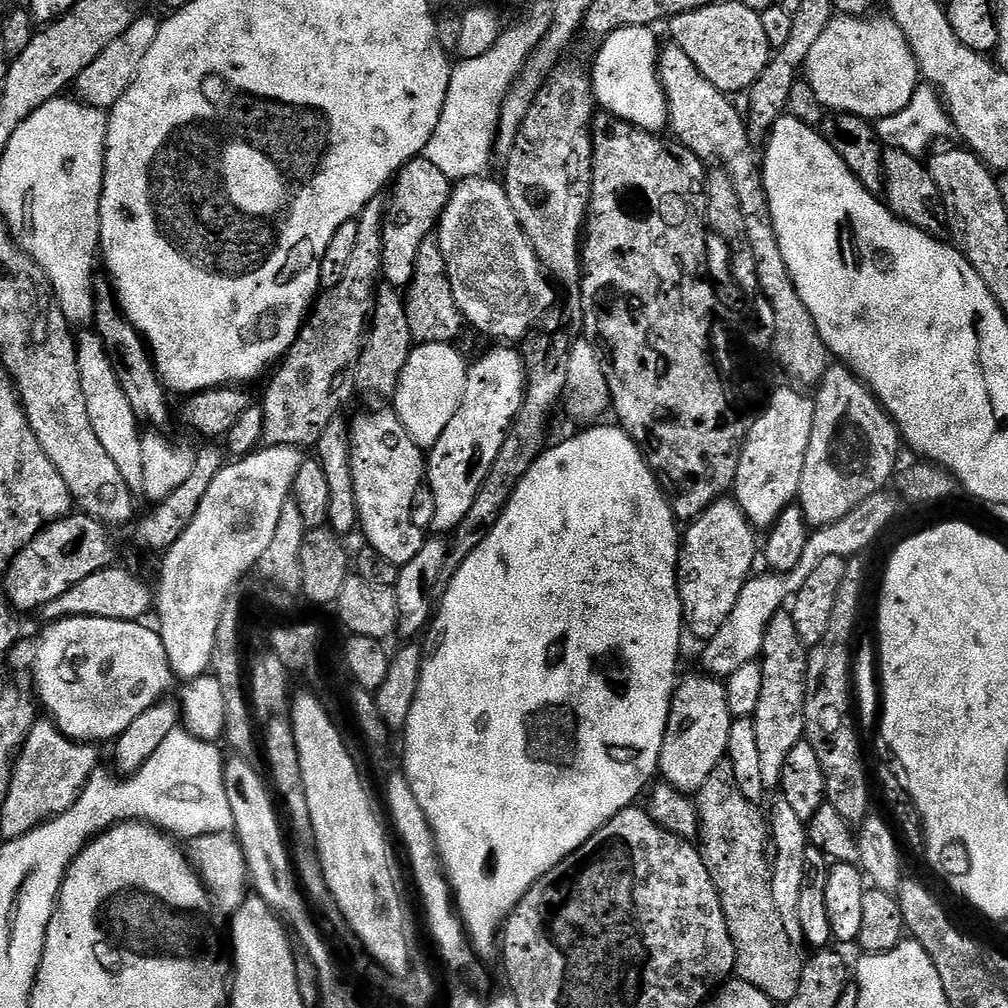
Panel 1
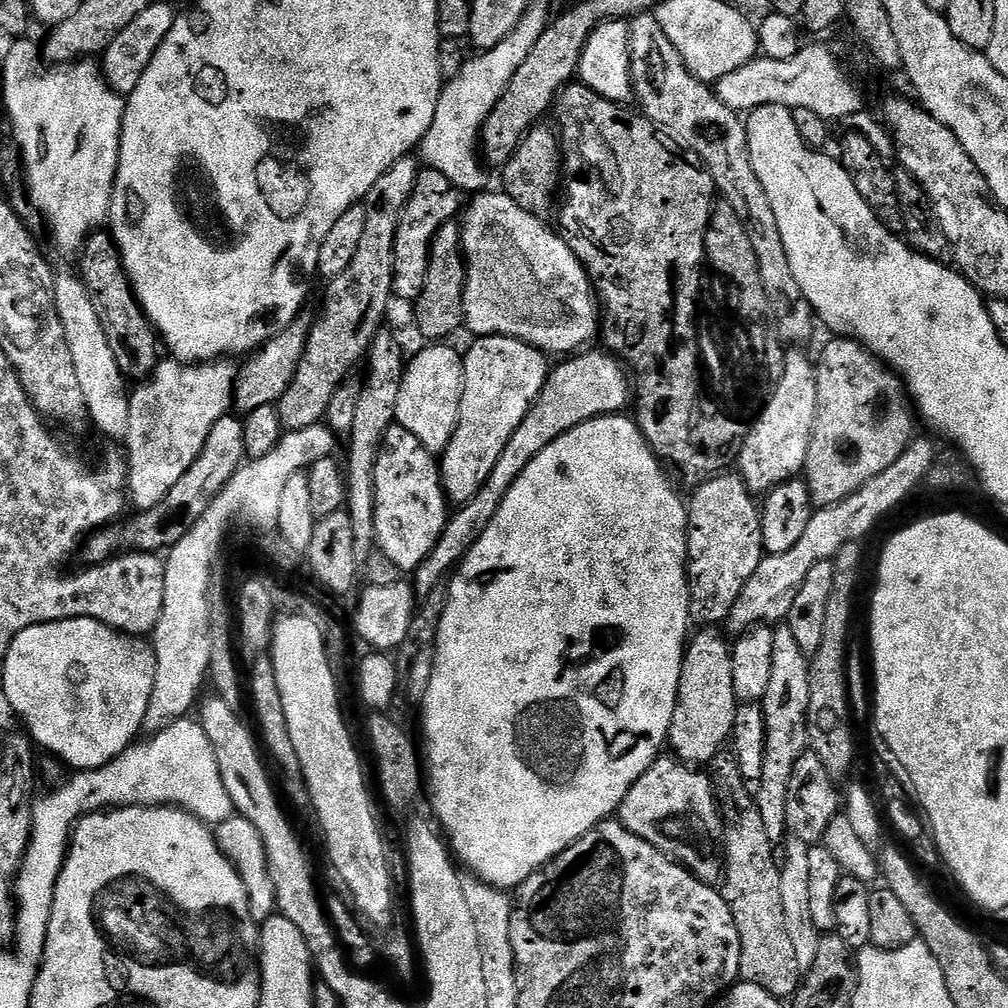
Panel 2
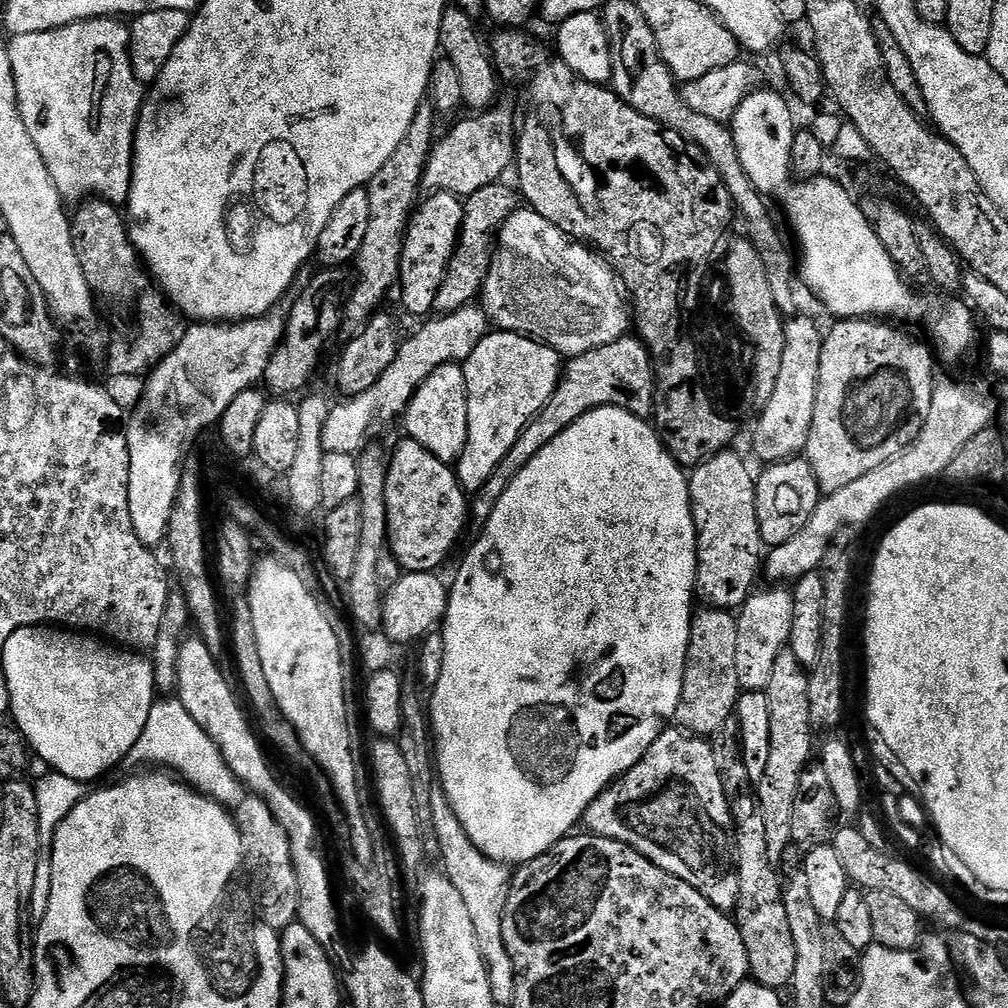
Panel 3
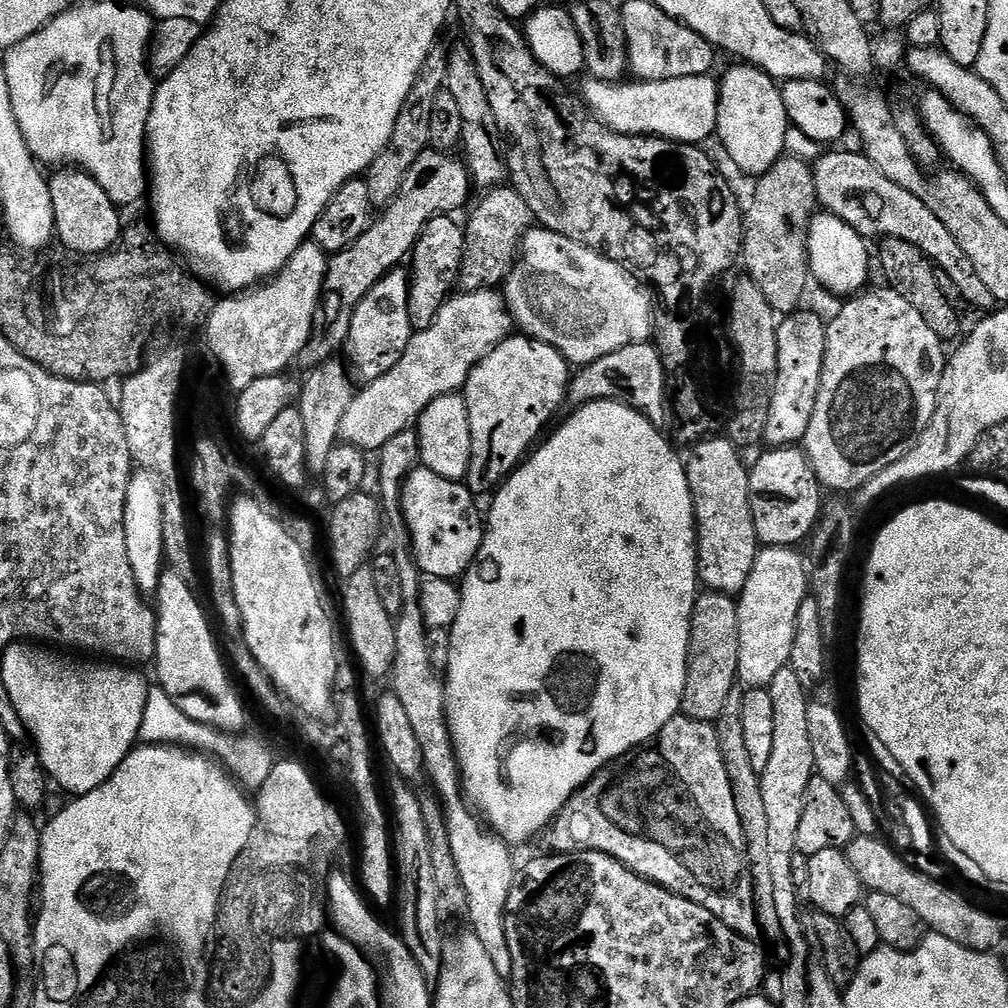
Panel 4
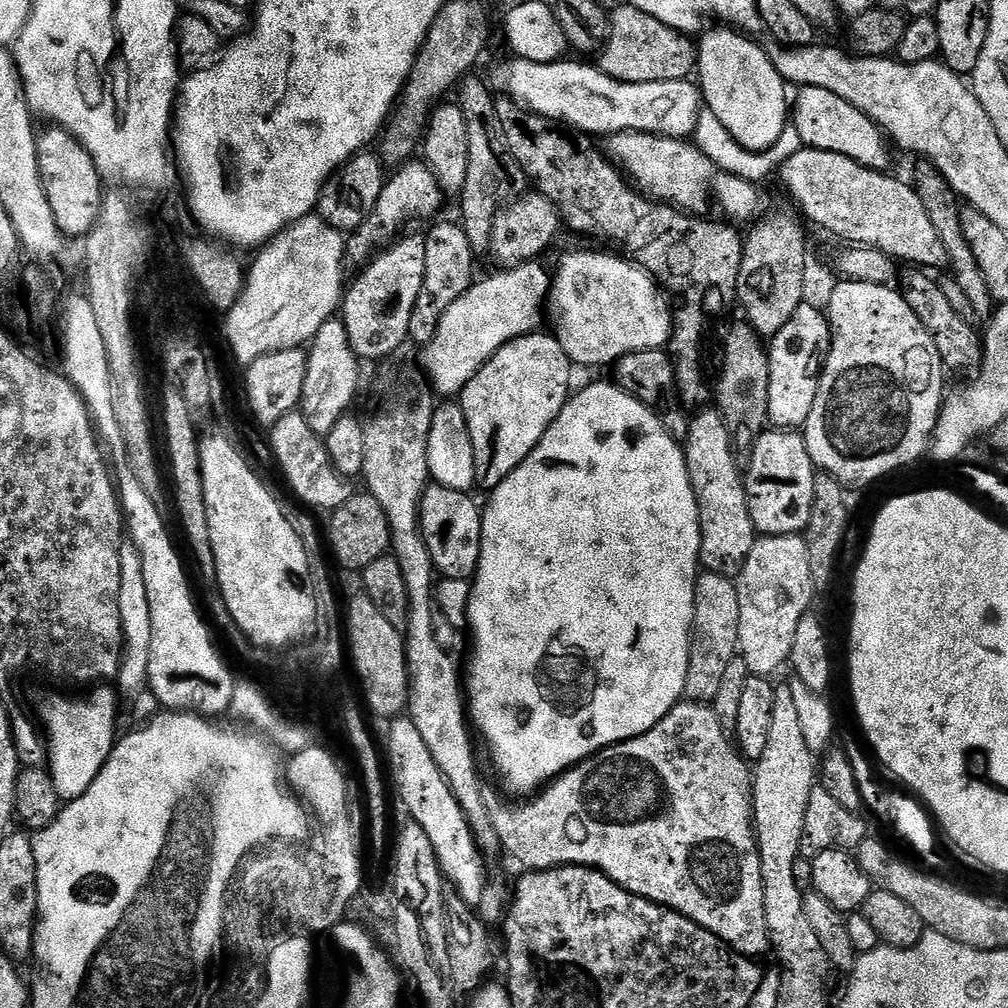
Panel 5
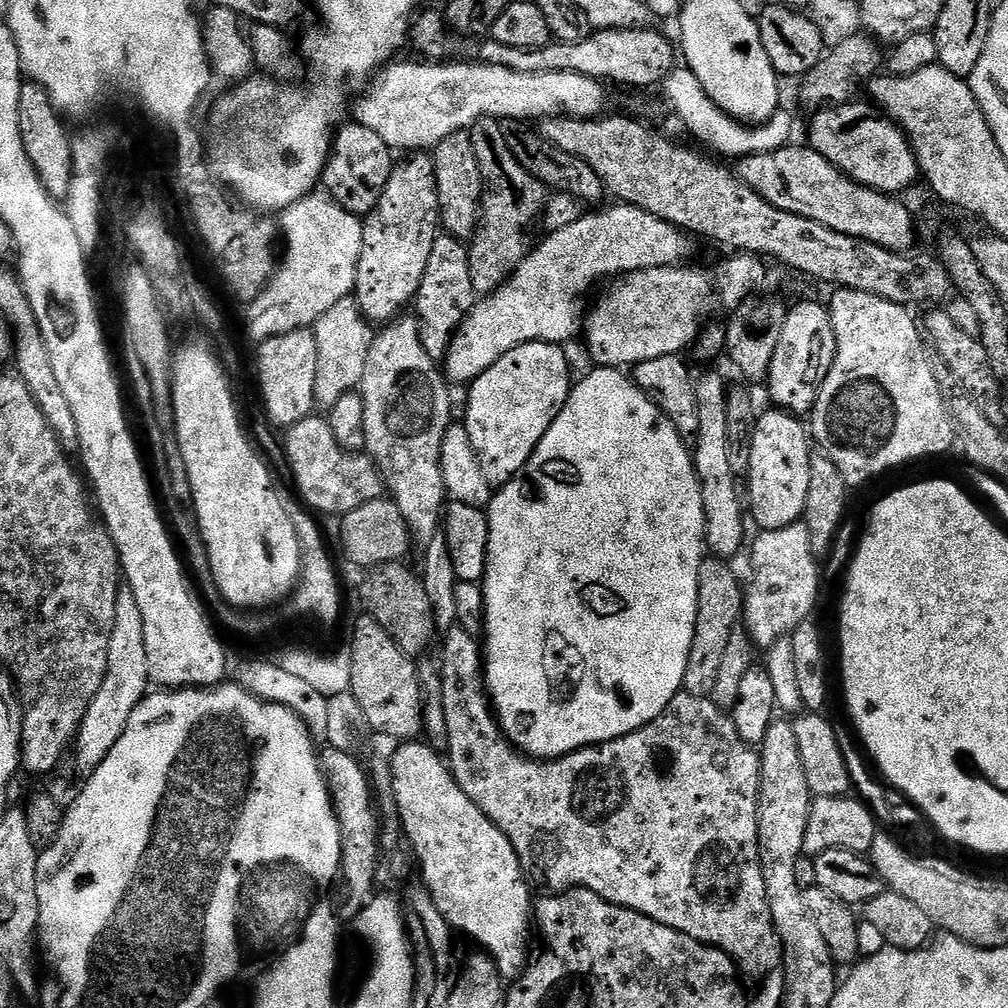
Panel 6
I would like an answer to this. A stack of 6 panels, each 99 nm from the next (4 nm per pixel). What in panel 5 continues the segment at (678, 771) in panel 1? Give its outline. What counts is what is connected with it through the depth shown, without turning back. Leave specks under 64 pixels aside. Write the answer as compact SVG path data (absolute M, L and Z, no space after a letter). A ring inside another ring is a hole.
M704 570L696 578L696 609L692 619L692 649L688 655L684 696L697 704L708 704L722 684L730 662L737 657L739 601L736 580Z

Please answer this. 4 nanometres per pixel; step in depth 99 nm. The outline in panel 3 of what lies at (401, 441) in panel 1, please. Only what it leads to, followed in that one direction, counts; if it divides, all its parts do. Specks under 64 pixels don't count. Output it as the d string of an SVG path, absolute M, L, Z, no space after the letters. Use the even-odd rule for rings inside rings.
M404 438L393 452L386 467L386 514L388 515L387 547L404 572L436 572L448 560L452 547L464 532L464 523L470 520L470 500L455 471L444 464L426 446Z

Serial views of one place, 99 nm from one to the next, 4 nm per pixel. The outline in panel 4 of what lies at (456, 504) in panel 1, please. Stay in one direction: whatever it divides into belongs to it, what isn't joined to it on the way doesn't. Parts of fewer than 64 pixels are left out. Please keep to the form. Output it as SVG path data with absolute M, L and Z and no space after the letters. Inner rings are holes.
M523 334L509 335L507 340L503 340L497 348L487 352L472 367L468 381L462 389L462 395L468 407L470 442L472 443L470 470L466 483L473 494L488 491L491 493L516 471L529 449L541 439L540 431L551 422L552 415L560 407L565 407L569 383L570 365L563 354L554 350L554 346Z

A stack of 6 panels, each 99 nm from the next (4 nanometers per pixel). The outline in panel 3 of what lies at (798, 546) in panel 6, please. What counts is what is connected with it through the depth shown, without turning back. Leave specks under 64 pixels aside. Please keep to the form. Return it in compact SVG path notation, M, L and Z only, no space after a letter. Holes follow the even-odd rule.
M768 586L765 592L753 591L742 607L738 609L738 650L734 666L738 682L745 692L763 692L770 686L770 674L778 654L788 647L790 622L794 622L794 602L792 593L784 586Z

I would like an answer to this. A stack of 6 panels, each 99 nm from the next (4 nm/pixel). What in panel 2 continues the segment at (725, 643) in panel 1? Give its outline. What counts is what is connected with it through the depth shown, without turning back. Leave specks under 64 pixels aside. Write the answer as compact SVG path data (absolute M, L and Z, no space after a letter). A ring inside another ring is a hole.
M916 442L911 455L902 453L898 462L894 462L894 466L878 474L878 478L870 478L870 482L866 482L866 486L850 494L850 498L825 508L816 508L812 513L810 526L806 526L806 531L795 544L794 550L786 550L786 554L765 555L758 570L754 570L754 574L750 577L750 582L742 586L742 594L738 594L738 602L734 602L734 610L728 615L727 631L743 634L749 628L772 626L787 618L790 606L794 606L794 597L798 594L806 574L810 574L810 570L818 566L818 562L832 560L836 553L842 550L842 546L863 541L862 533L868 530L868 525L872 524L885 508L892 507L892 504L908 492L908 488L912 487L917 477L920 477L927 468L929 460L931 449L928 444Z

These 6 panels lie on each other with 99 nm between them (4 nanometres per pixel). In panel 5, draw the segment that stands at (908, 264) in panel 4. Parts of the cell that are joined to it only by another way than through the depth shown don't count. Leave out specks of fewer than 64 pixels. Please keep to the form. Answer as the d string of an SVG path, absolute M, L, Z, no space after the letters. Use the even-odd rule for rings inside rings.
M912 266L907 269L908 273L901 275L898 280L898 291L904 297L904 301L918 314L922 326L934 338L934 346L938 346L938 354L944 359L945 369L952 368L972 368L979 369L980 362L984 358L984 345L982 343L981 333L975 332L968 325L969 317L965 313L954 310L950 306L946 294L942 294L942 286L939 279L931 280L927 271L919 267Z

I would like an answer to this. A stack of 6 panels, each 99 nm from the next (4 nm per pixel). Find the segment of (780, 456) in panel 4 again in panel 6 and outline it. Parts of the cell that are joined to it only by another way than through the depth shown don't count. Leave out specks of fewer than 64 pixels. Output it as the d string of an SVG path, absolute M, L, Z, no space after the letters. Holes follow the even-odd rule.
M783 410L761 411L756 417L756 424L752 427L750 437L750 470L746 477L746 504L750 509L750 520L757 524L757 529L769 532L770 530L782 530L791 524L801 523L806 510L806 493L810 490L810 462L812 461L813 449L808 449L810 444L810 432L804 428L799 419L793 413Z

